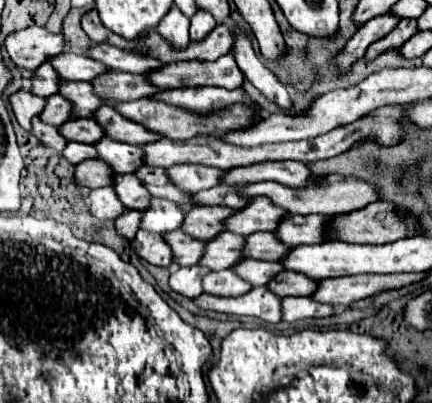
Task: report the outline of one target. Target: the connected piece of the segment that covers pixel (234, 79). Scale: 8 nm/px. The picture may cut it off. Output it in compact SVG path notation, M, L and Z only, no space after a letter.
M229 52L215 62L177 62L163 64L163 70L145 74L159 88L183 88L183 86L221 86L235 90L243 86L243 72L235 62L235 54Z

